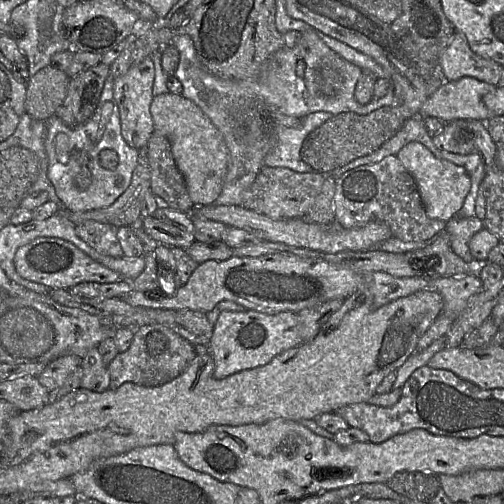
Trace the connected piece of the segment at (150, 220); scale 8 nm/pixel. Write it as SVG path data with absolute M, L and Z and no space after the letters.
M171 208L157 209L141 220L144 232L159 244L170 248L189 248L194 242L191 215Z

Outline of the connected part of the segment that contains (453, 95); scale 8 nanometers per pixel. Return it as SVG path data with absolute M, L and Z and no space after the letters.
M473 77L446 80L423 104L417 117L435 117L442 123L453 120L486 122L492 115L482 98L496 86Z

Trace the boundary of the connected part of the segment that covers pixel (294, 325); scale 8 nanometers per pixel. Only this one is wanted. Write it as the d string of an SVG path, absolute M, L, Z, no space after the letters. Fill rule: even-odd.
M254 310L222 311L213 326L208 353L214 361L213 377L223 379L237 372L268 364L278 354L303 342L298 314L280 312L265 314Z

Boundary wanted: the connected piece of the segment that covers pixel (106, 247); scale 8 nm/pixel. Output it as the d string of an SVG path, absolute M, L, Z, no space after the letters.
M85 221L75 226L76 235L97 252L121 258L124 253L117 238L117 230L114 225L97 221Z

